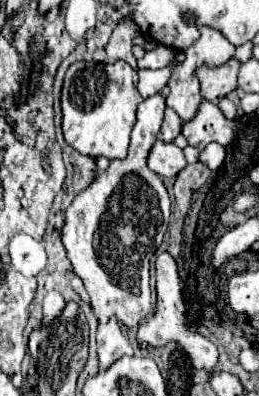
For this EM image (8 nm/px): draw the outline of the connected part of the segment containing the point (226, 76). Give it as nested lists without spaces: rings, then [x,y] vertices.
[[[234,57],[228,59],[220,67],[200,65],[196,69],[196,75],[202,85],[202,97],[208,101],[218,101],[220,97],[226,97],[230,91],[234,91],[238,67],[240,67],[240,63]]]

